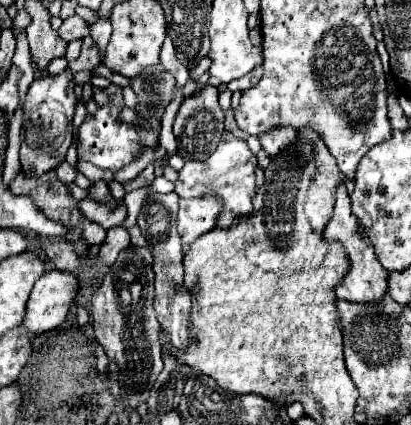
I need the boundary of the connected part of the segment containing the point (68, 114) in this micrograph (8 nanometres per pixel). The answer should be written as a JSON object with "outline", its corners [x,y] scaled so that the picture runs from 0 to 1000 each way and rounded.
{"outline":[[[158,160],[139,179],[105,179],[80,188],[66,235],[61,235],[61,278],[51,311],[51,391],[71,409],[105,409],[119,395],[139,395],[163,362],[163,348],[178,334],[178,264],[182,264],[182,188],[178,169]]]}

